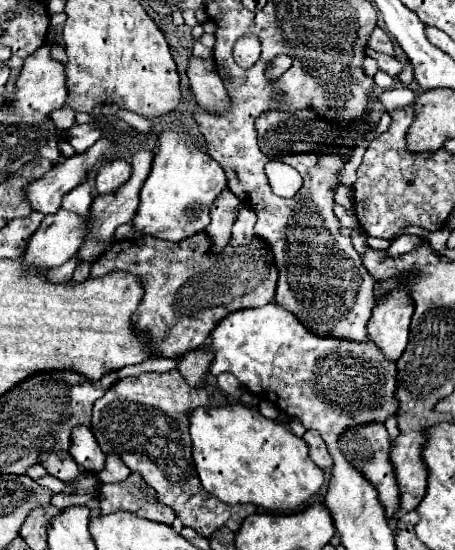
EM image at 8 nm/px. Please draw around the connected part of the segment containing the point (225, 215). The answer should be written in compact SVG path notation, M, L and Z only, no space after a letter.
M228 190L220 192L220 196L214 200L214 204L212 204L212 222L206 228L208 236L214 242L212 254L222 252L222 248L228 244L232 224L236 222L236 208L240 204L242 204L240 198L232 196L232 192L228 192Z

